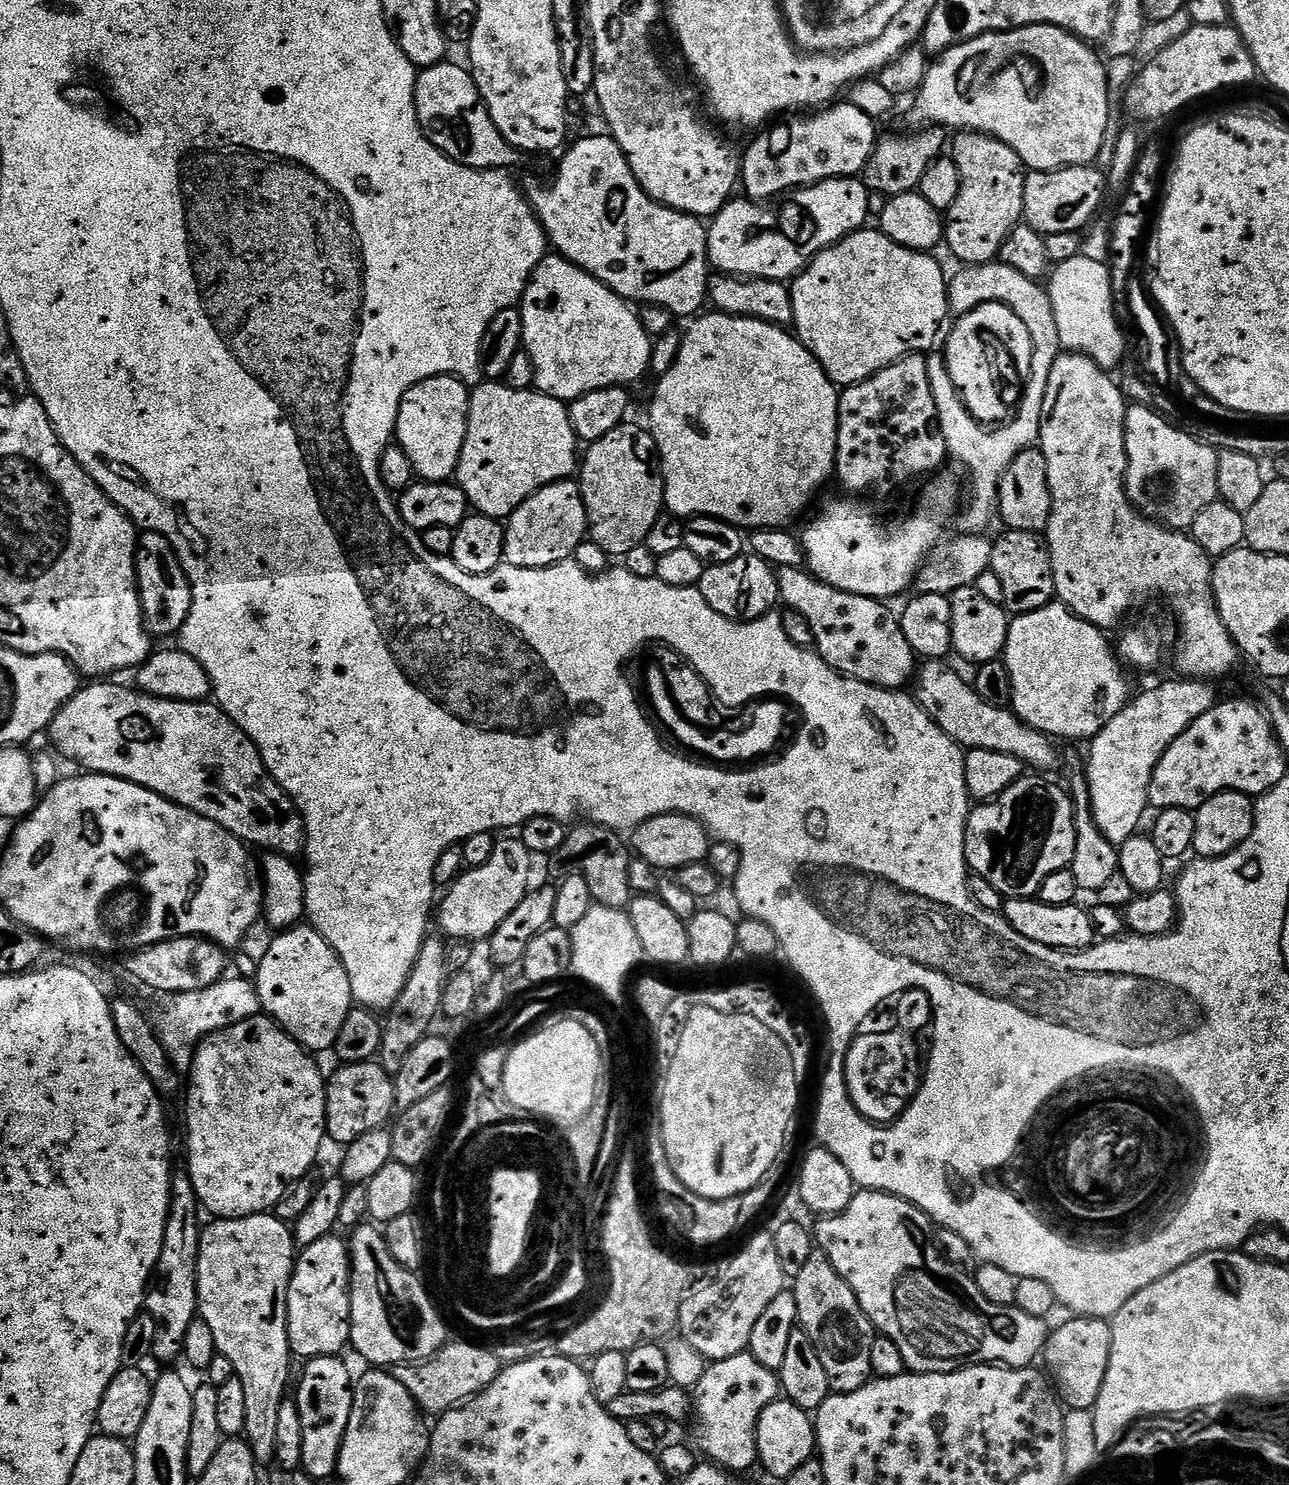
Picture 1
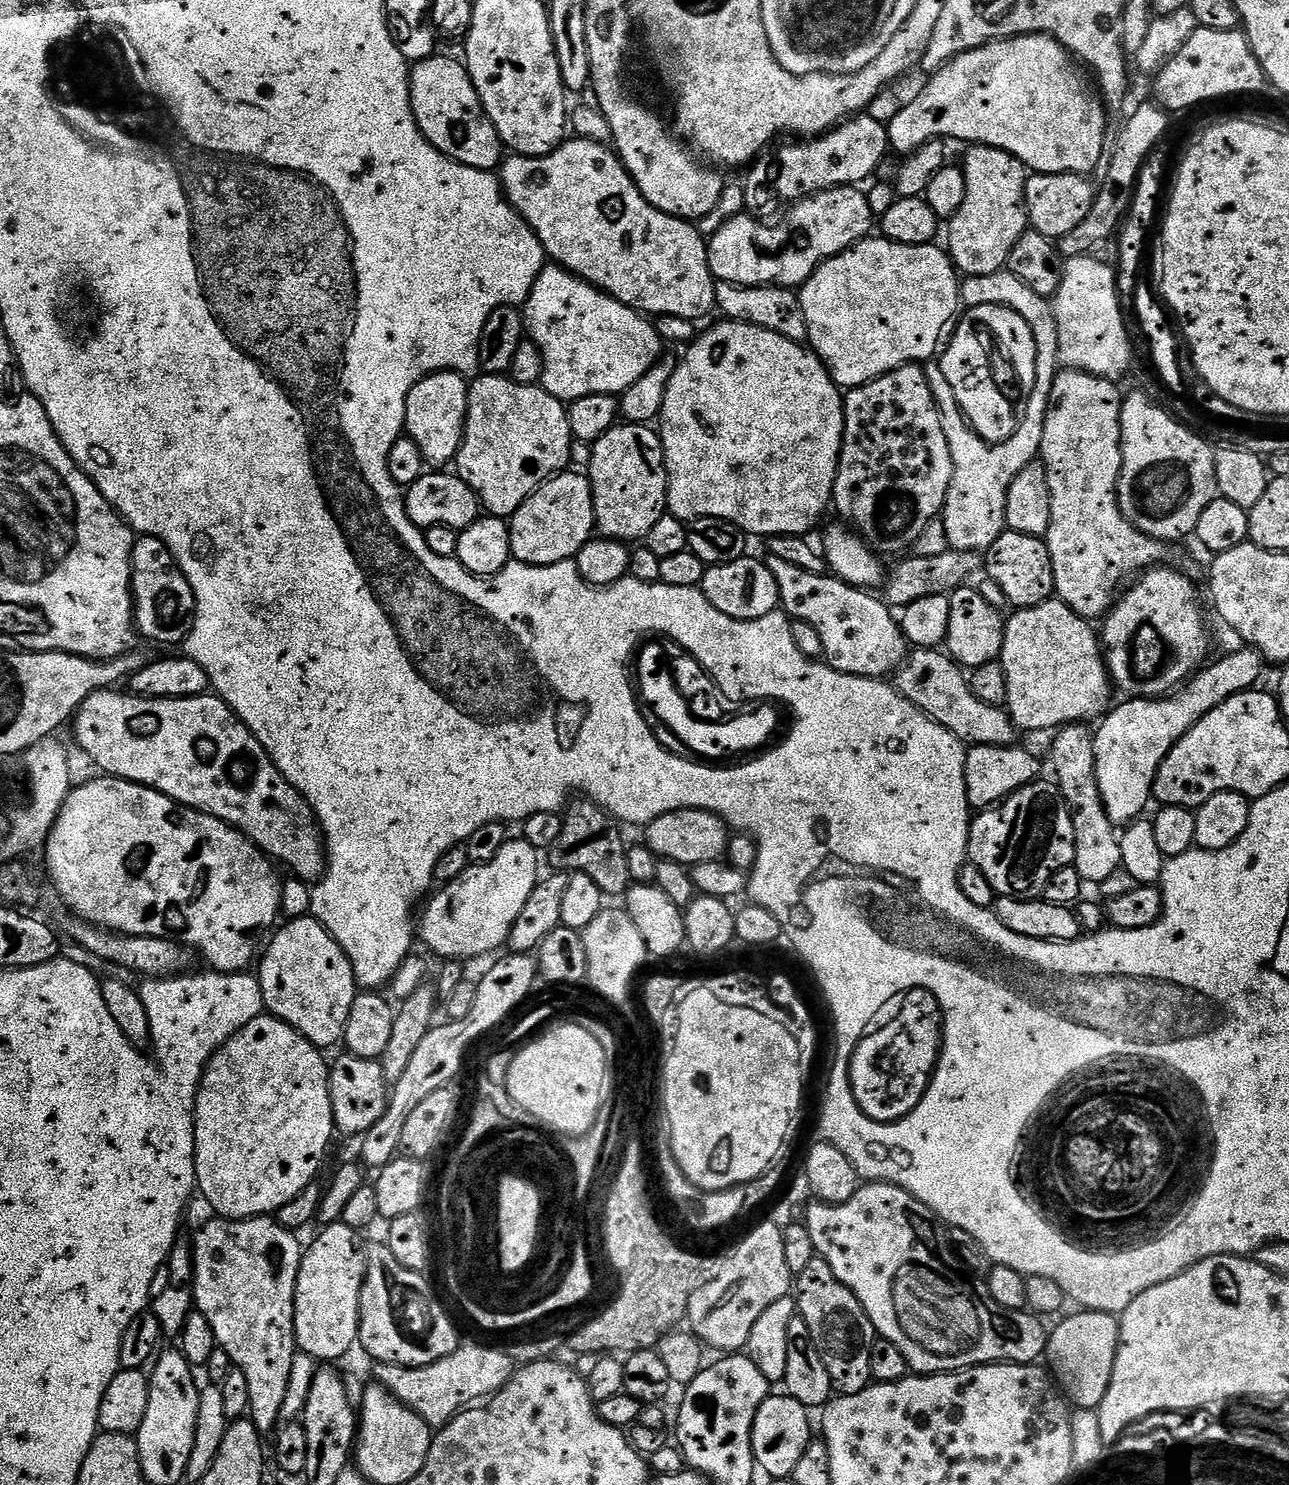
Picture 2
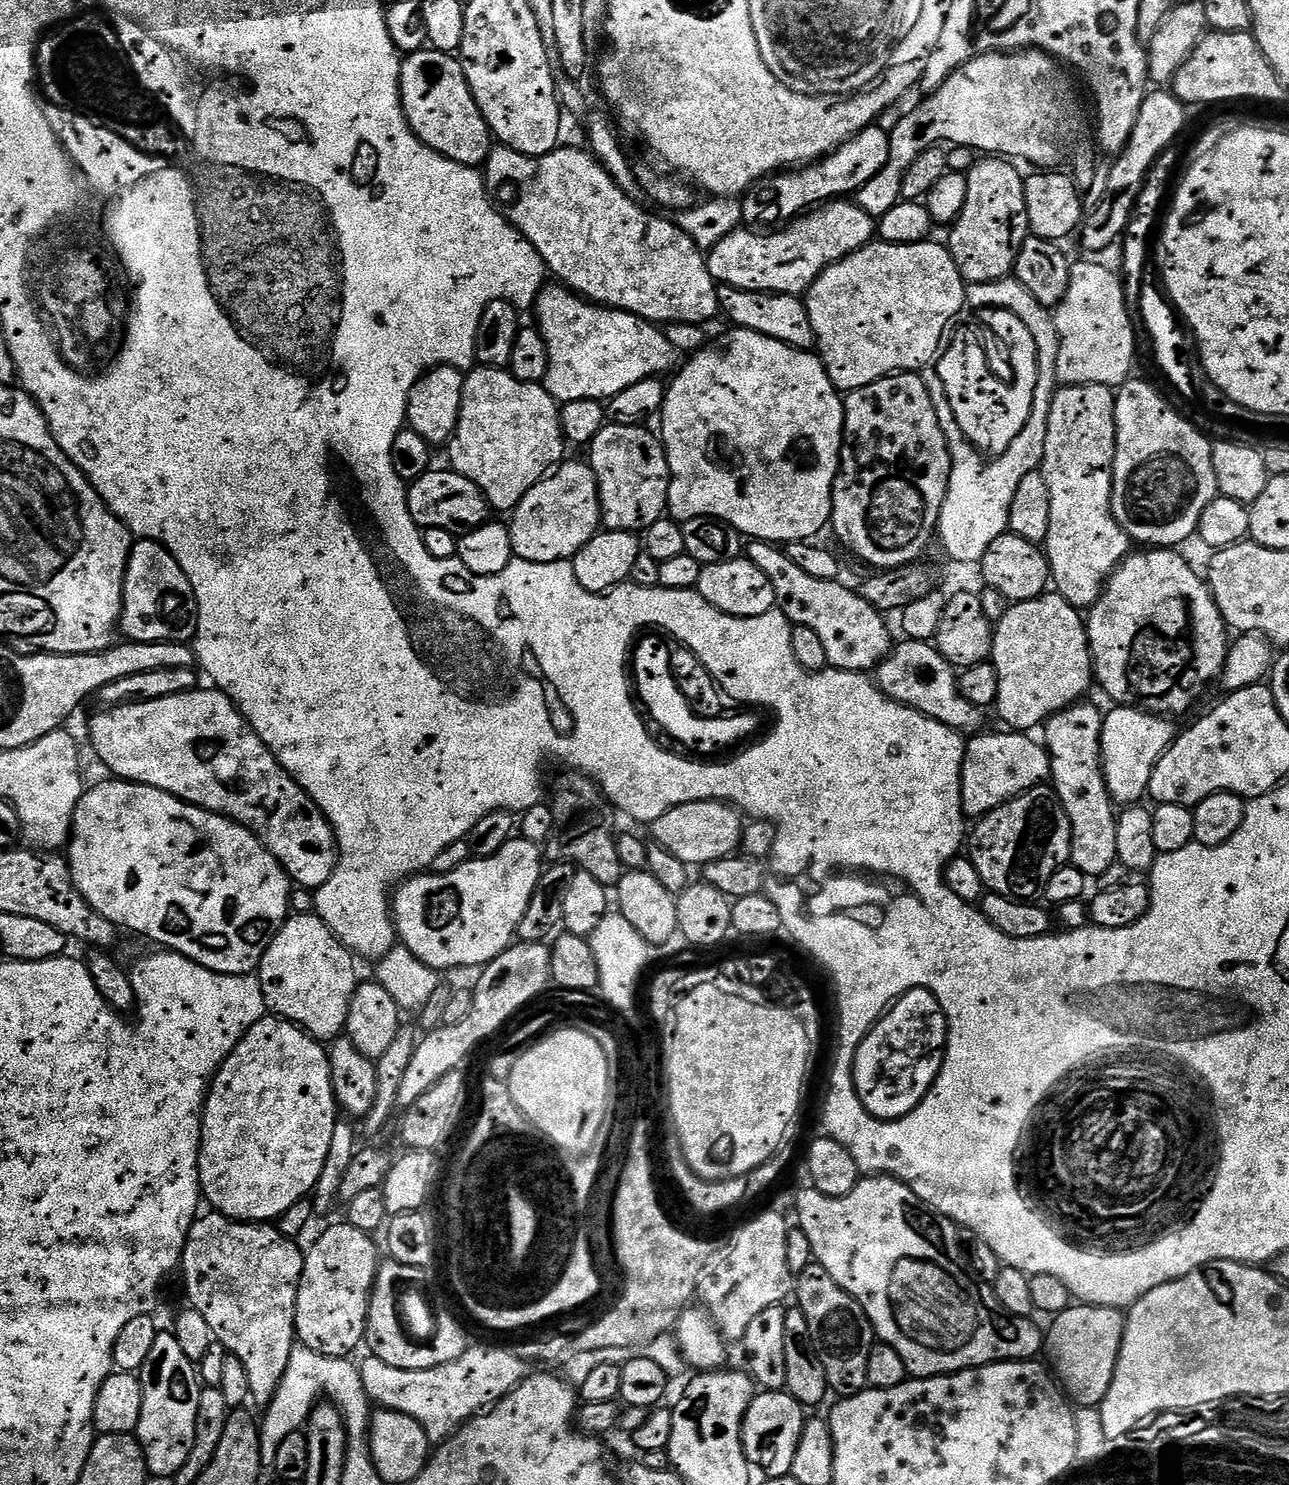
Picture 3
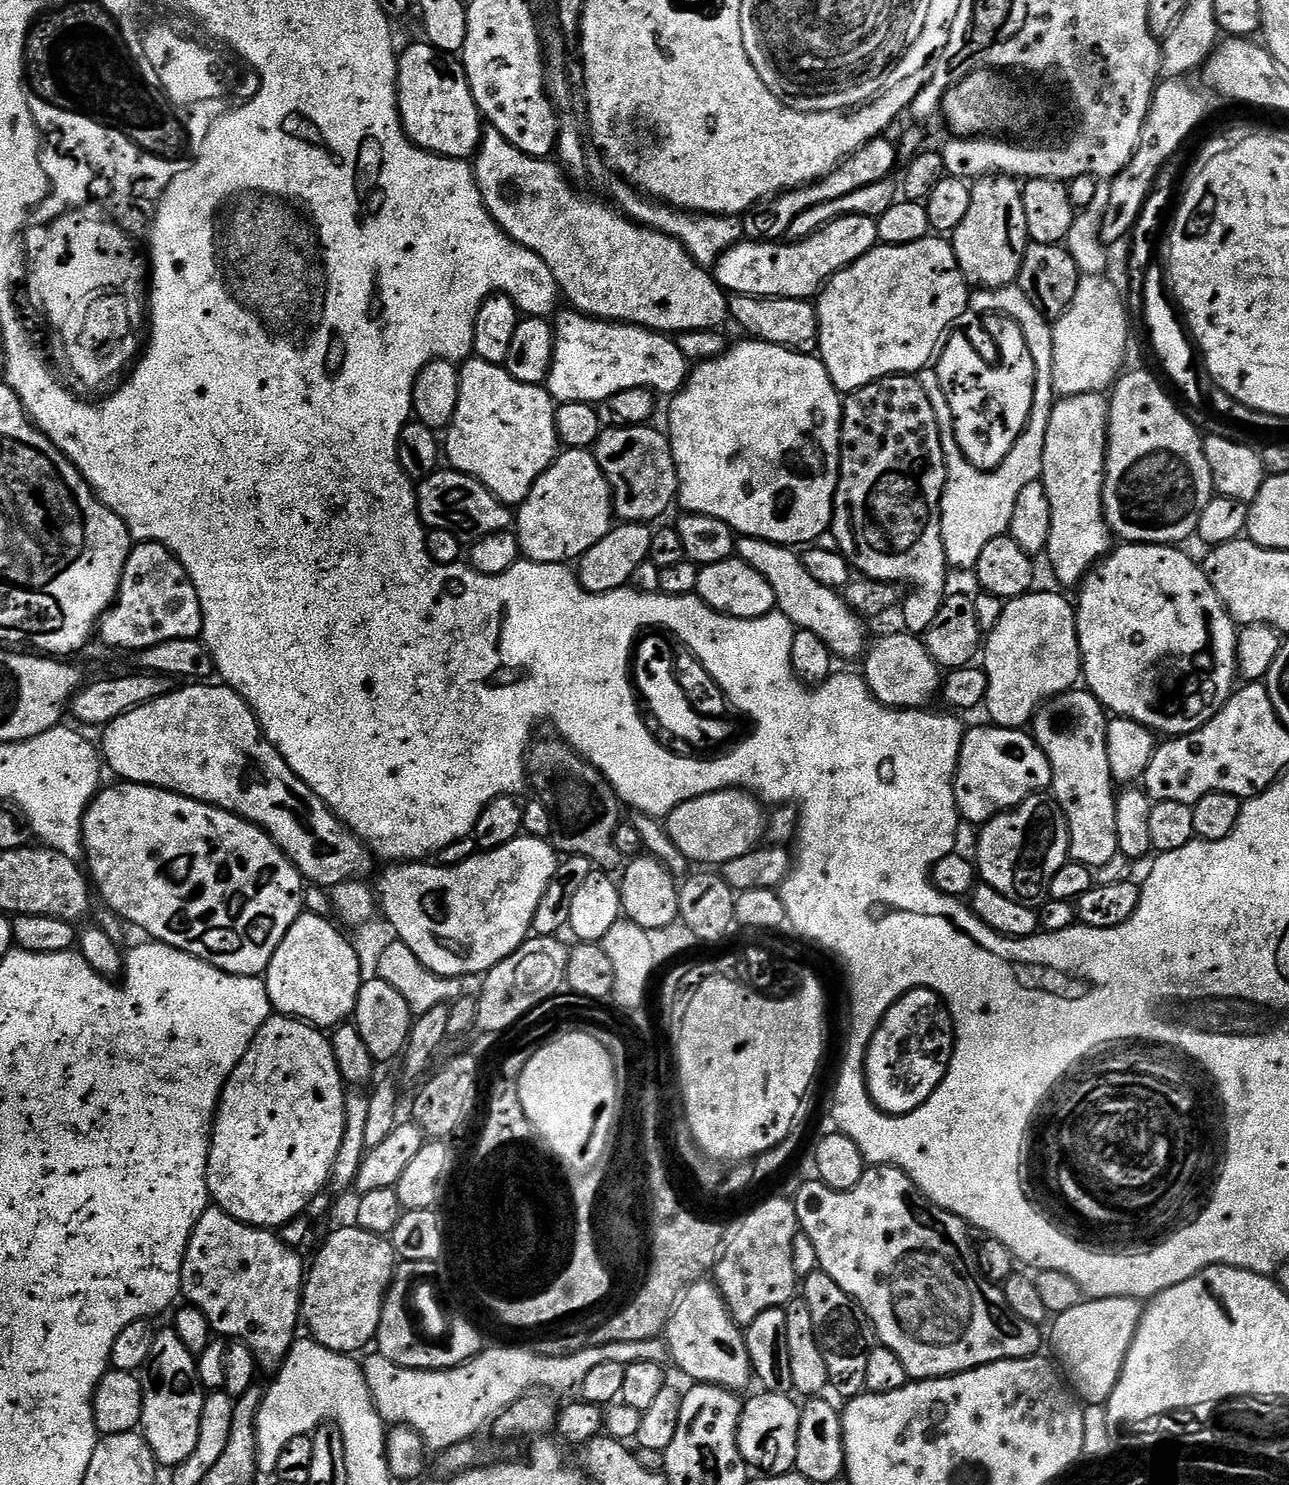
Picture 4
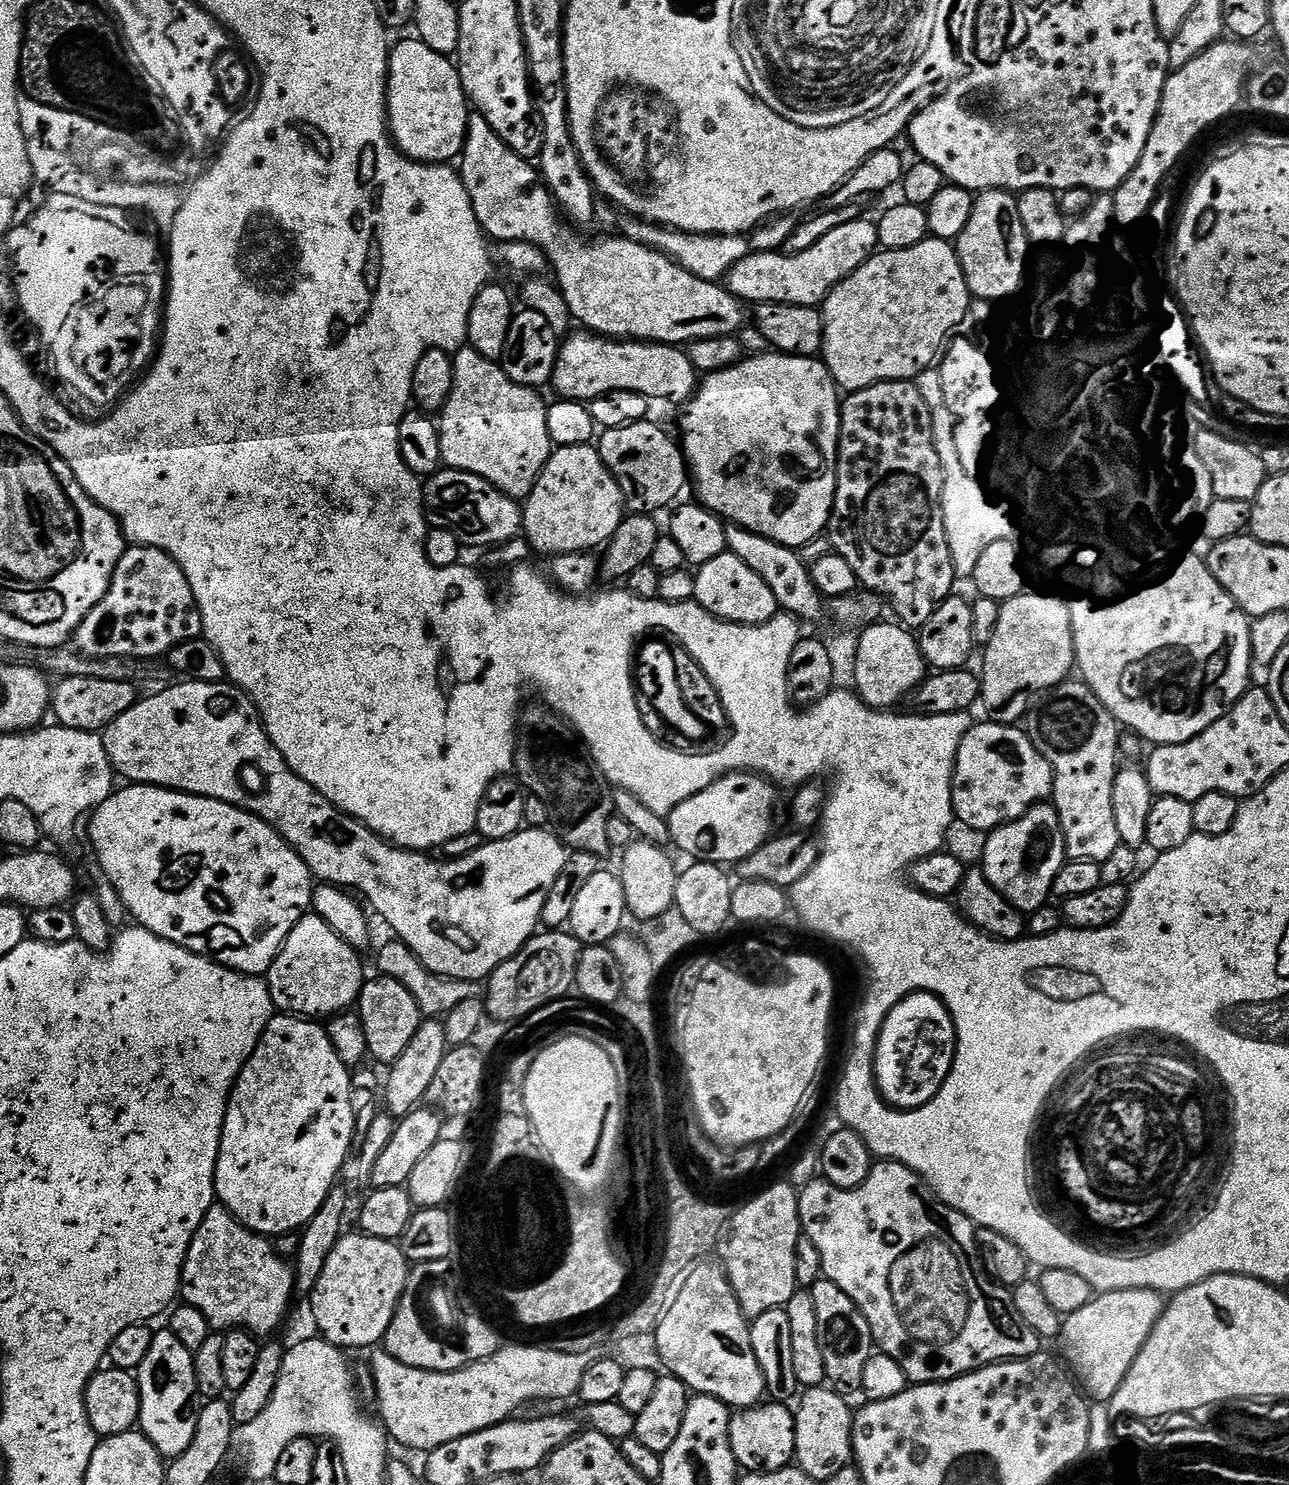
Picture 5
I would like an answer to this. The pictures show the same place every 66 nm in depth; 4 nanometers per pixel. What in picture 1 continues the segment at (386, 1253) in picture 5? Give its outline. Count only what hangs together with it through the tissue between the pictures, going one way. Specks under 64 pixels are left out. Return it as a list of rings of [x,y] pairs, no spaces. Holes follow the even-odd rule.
[[[333,1234],[330,1236],[323,1236],[322,1238],[318,1238],[318,1242],[310,1242],[310,1246],[306,1246],[305,1248],[300,1248],[298,1255],[296,1257],[296,1265],[294,1266],[294,1270],[292,1271],[292,1277],[290,1278],[290,1286],[288,1287],[288,1293],[286,1294],[286,1314],[288,1315],[288,1341],[290,1342],[290,1346],[292,1347],[292,1355],[293,1357],[300,1358],[300,1356],[304,1356],[303,1358],[311,1358],[313,1356],[334,1356],[340,1353],[343,1353],[343,1348],[347,1349],[350,1344],[350,1294],[352,1293],[352,1258],[348,1254],[348,1245],[342,1239],[341,1241],[338,1238],[339,1235]]]

